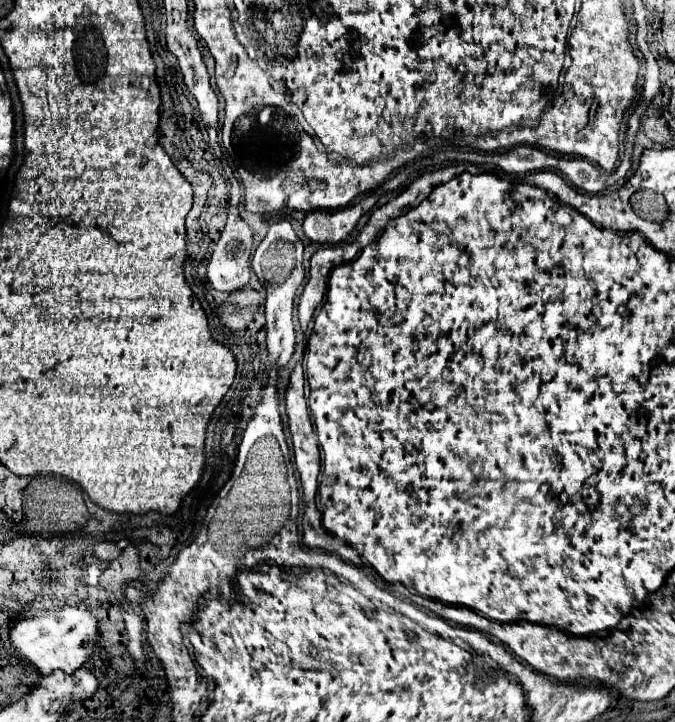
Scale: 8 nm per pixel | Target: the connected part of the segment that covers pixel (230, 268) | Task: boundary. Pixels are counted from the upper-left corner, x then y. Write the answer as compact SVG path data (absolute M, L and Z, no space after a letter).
M230 209L226 227L220 233L220 239L216 241L216 247L208 259L208 273L206 273L208 283L220 293L232 293L242 289L250 279L250 255L252 255L252 229L242 221L238 209Z

